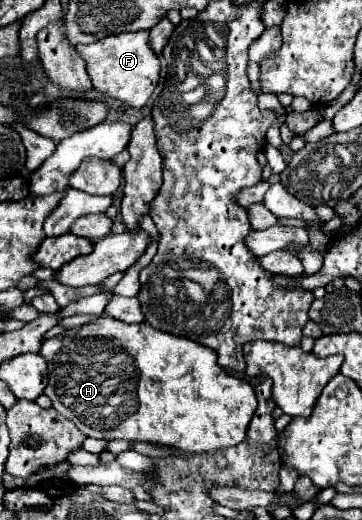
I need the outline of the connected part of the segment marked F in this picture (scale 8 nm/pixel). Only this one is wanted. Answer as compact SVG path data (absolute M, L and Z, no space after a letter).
M148 30L144 32L122 32L118 36L106 36L92 44L76 46L76 50L82 54L82 58L88 64L88 74L92 78L92 84L98 92L118 98L128 106L142 108L154 88L158 86L160 78L160 60L154 54L148 38Z

